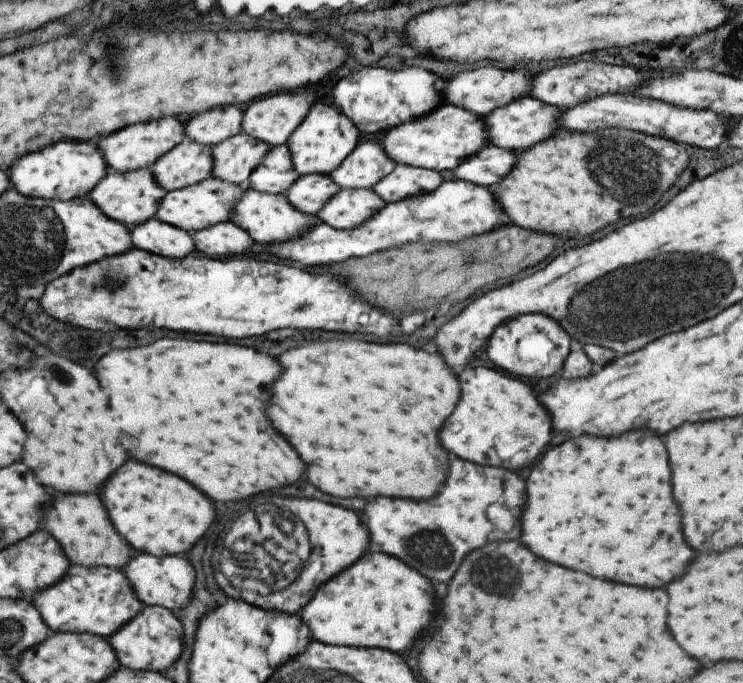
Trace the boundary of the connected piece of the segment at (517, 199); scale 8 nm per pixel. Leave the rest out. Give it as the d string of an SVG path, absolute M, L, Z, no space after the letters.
M610 127L609 129L595 131L594 133L567 131L562 128L548 140L542 141L526 151L517 152L517 155L519 159L514 165L512 172L491 189L492 194L494 194L495 199L503 208L507 218L511 223L525 229L530 229L531 231L546 235L556 234L556 236L568 236L568 238L580 240L580 238L590 236L590 234L594 234L594 232L598 232L598 230L602 230L602 228L606 228L610 224L616 224L620 220L628 220L628 218L634 218L634 216L640 216L640 214L646 214L648 210L652 210L658 204L658 200L670 190L670 186L676 184L676 180L680 178L682 170L688 166L690 152L680 147L680 144L678 145L666 137L655 137L640 131L633 131L632 129Z

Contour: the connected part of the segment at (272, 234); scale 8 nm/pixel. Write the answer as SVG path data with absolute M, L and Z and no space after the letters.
M248 189L239 203L235 205L230 221L243 228L256 244L264 247L277 245L289 241L291 238L299 237L321 222L317 215L306 214L294 208L286 195L261 193L254 189Z

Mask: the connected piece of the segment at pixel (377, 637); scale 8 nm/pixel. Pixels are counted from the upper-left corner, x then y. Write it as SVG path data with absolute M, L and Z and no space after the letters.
M370 551L361 556L354 566L350 565L350 568L338 574L332 582L322 585L307 605L301 608L298 616L309 626L314 641L349 647L378 646L392 652L404 652L412 648L414 640L434 618L434 586L426 576L414 568L408 568L402 560Z

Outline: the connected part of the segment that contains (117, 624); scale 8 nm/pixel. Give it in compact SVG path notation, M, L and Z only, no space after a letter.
M72 565L62 580L35 596L34 604L54 633L92 633L107 639L136 617L144 606L122 570L82 565Z

